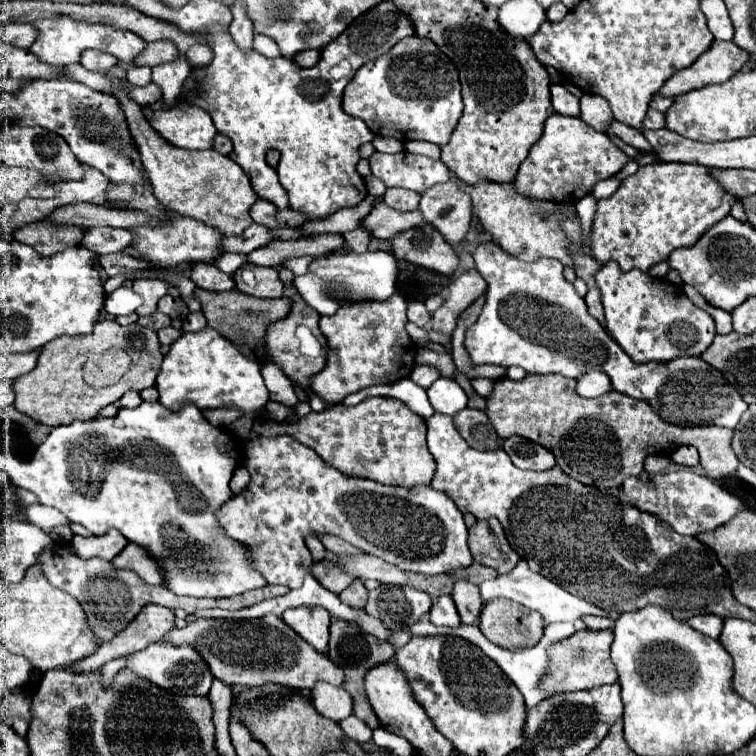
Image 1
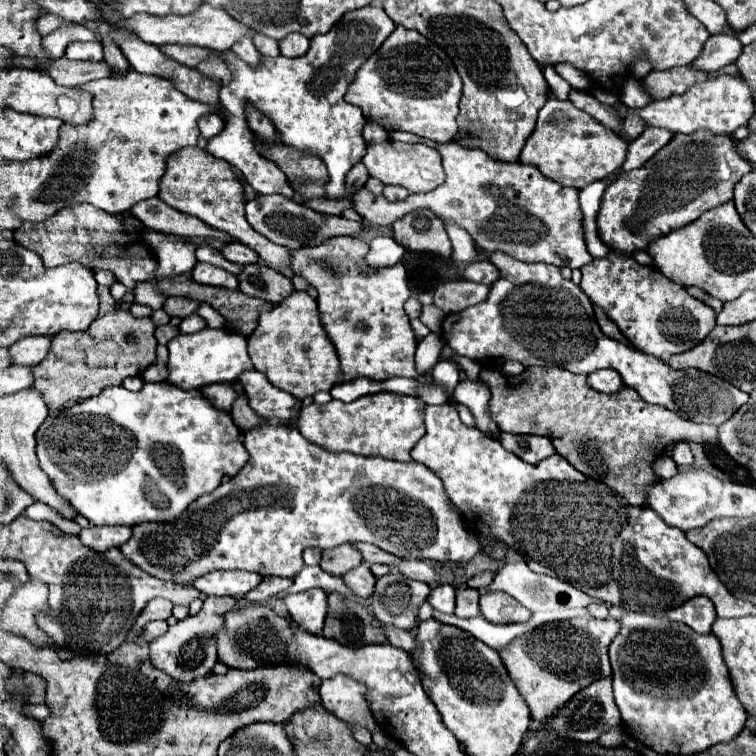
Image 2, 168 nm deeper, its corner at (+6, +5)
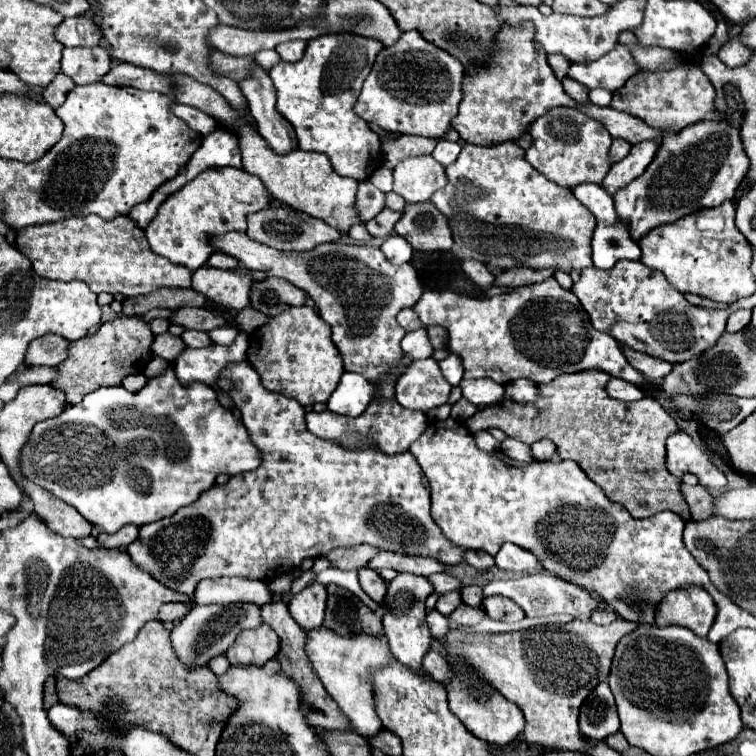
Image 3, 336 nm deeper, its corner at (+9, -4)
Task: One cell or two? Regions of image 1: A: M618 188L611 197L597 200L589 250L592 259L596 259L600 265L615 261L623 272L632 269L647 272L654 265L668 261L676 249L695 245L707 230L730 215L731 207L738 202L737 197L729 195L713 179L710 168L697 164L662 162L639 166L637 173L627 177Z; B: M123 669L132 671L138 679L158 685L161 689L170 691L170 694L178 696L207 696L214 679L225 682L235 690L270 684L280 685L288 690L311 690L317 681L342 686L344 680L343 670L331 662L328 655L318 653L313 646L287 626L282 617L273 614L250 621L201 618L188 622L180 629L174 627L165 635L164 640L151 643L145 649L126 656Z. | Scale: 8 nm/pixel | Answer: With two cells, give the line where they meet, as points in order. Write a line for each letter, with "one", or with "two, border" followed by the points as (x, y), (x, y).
A: one
B: two, border (163, 640), (173, 645), (191, 645), (203, 659), (214, 678)

